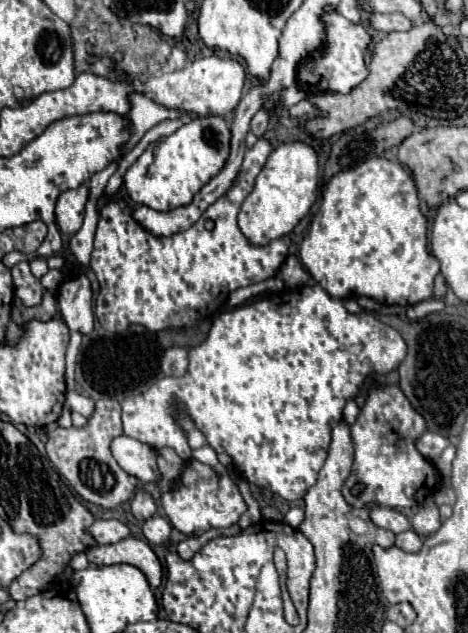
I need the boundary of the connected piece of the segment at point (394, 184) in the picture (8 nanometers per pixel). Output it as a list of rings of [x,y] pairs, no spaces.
[[[372,157],[356,169],[342,171],[328,181],[320,211],[312,219],[310,231],[302,241],[300,259],[332,299],[370,297],[386,305],[416,305],[432,299],[434,277],[440,271],[438,259],[428,251],[426,231],[428,221],[420,211],[418,191],[412,177],[398,161]]]

